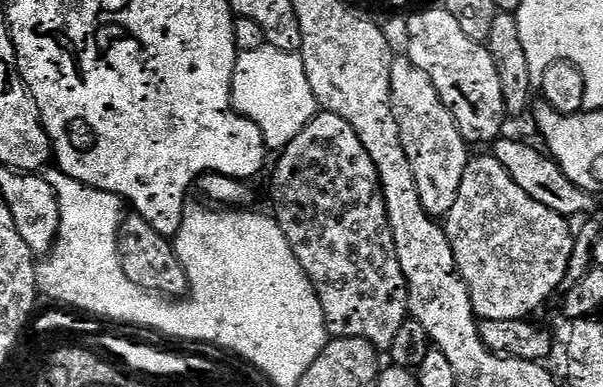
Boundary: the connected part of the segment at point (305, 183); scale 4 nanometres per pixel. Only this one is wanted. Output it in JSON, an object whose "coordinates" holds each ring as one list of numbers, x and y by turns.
{"coordinates":[[326,111,316,112,315,118,292,139,286,149,278,154,279,162,275,165,275,174,271,177,271,205,275,222,285,231,285,239,289,239,289,247,293,247,293,255,297,255,297,263,305,271,311,285,315,288,317,299,323,308,323,314,327,320,327,331,332,338,356,337,373,343,380,351,390,350,394,337,401,327,409,319,409,306,407,304,407,284,405,275,401,271,401,263,397,259,397,247,393,239,393,231,387,214,385,195,381,187,381,179,377,175,377,167,373,167,373,159,369,159,369,151,361,143,357,131,341,115]]}

